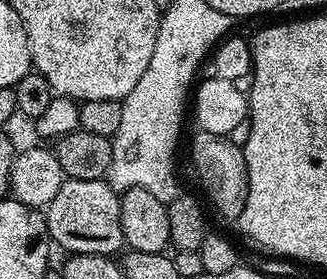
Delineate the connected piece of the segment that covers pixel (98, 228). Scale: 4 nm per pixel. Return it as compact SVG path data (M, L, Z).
M66 178L45 208L45 216L50 240L67 253L110 256L122 248L119 196L106 180Z

